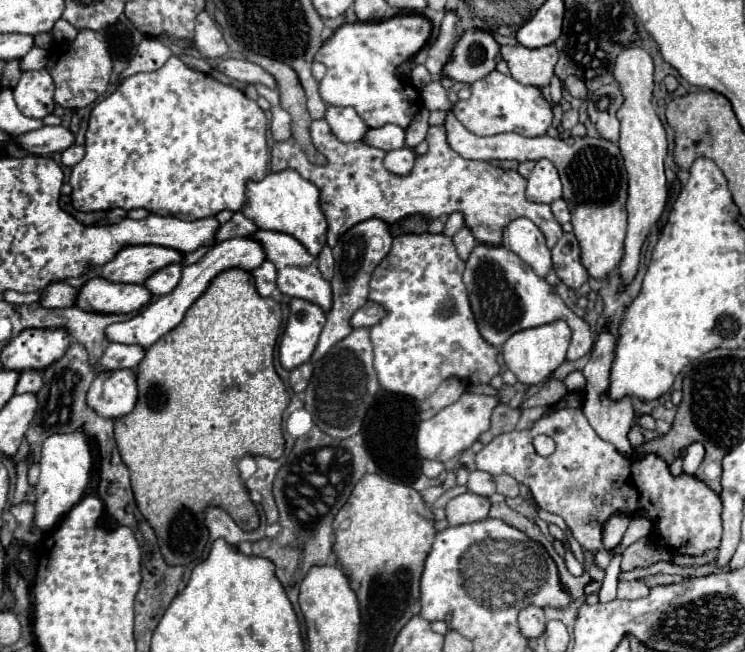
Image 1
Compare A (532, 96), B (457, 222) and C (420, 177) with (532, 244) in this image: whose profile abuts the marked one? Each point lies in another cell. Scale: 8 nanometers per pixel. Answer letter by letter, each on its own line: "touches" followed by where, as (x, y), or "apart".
A: apart
B: apart
C: touches (535, 226)

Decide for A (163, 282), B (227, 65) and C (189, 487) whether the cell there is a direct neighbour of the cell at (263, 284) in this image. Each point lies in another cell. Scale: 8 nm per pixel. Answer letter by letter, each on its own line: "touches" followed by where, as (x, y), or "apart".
A: apart
B: apart
C: touches (256, 288)

